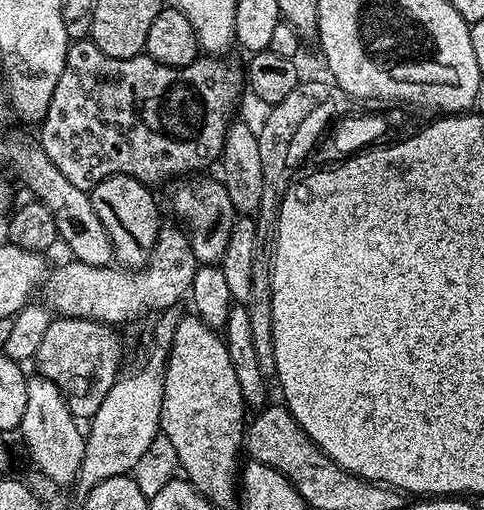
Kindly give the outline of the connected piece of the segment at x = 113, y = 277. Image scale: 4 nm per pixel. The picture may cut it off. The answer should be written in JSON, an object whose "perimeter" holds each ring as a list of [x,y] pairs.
{"perimeter":[[[163,224],[157,243],[146,264],[135,270],[121,266],[99,266],[73,259],[54,268],[42,285],[45,304],[59,316],[92,318],[106,324],[121,325],[153,311],[159,313],[172,304],[181,302],[190,291],[192,279],[200,268],[192,251],[189,234],[177,224]]]}

